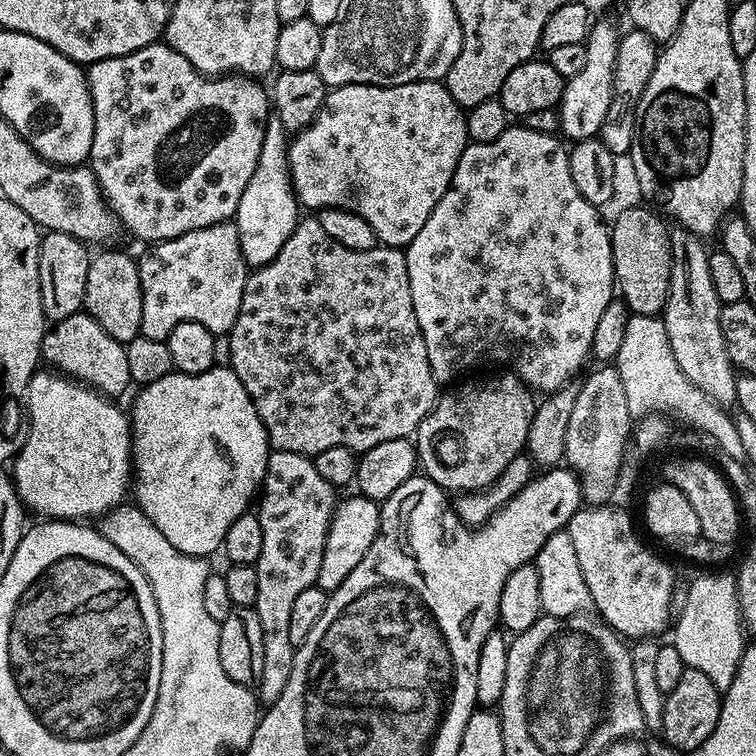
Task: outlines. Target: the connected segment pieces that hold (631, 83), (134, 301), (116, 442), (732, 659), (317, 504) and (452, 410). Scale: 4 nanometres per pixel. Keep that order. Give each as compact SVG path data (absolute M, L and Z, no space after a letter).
M629 27L621 35L618 58L614 62L614 94L610 98L610 110L602 122L599 140L618 158L631 153L634 134L636 133L636 111L642 98L642 90L646 90L646 82L650 82L650 74L654 74L658 55L657 41L644 34L642 30Z
M100 250L100 252L91 257L86 270L86 294L84 295L83 311L88 313L90 318L94 318L94 322L98 322L98 326L102 326L102 330L106 330L106 334L110 334L110 338L114 338L119 344L129 344L136 336L140 335L140 327L142 326L142 282L140 281L140 265L137 257L134 255L127 256L124 252L104 252L108 250Z
M37 370L32 376L31 382L28 384L26 393L26 435L24 437L24 444L20 447L19 452L16 453L14 459L10 464L10 475L12 483L16 485L16 492L20 495L20 503L24 505L29 513L37 512L37 517L51 518L54 520L67 520L69 522L88 522L93 518L105 516L107 512L111 512L113 508L125 503L127 494L130 492L130 485L134 480L134 473L132 471L132 422L127 411L124 412L119 408L115 399L109 398L103 392L98 392L94 388L89 388L56 370L48 370L52 372L44 372L44 370Z
M704 570L701 576L693 578L684 596L684 605L681 608L679 605L670 642L678 654L682 654L685 668L706 674L706 678L710 678L710 682L714 682L714 686L723 694L730 682L734 682L734 674L746 647L746 629L740 617L736 577L731 571L722 571L726 570Z
M275 450L269 451L268 454L268 472L264 475L262 485L262 495L259 497L258 515L262 522L262 554L258 554L254 565L258 574L258 598L255 602L255 610L258 614L258 622L262 622L262 642L264 644L264 664L262 665L262 678L258 685L258 699L261 705L267 706L278 702L278 698L282 694L282 690L286 690L286 682L290 682L290 670L294 670L294 658L296 657L297 645L290 642L290 613L292 613L294 602L298 599L298 594L302 594L302 590L316 587L316 579L322 570L322 558L326 550L326 538L330 530L330 522L332 515L338 503L337 489L330 486L330 482L326 482L326 478L322 478L322 474L318 474L318 470L314 466L312 457L303 456L302 454L290 454L289 452L278 452Z
M515 374L504 375L508 376L488 376L485 380L472 380L469 384L460 382L455 386L449 387L445 391L449 392L445 396L443 393L437 399L436 404L430 410L430 414L426 414L426 418L422 418L422 422L416 427L414 443L416 445L419 467L422 469L423 475L433 480L439 488L444 489L445 493L474 492L478 488L490 486L490 482L494 482L498 478L498 474L502 474L502 470L506 470L506 466L510 466L510 462L514 462L514 458L525 451L528 435L530 434L530 422L532 421L533 414L536 412L537 401L535 399L532 400L532 396L534 397L533 389L529 388L519 376Z

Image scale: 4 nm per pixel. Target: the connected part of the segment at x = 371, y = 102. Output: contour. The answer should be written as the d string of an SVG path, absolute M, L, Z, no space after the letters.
M419 80L402 86L386 86L385 88L373 84L351 84L333 88L325 95L324 104L318 110L314 122L310 122L310 126L295 133L288 145L288 169L292 175L292 188L296 192L296 199L305 209L341 208L350 210L354 214L358 214L358 218L370 222L370 230L374 230L377 241L381 245L401 250L407 249L408 244L414 242L414 238L418 238L418 230L422 230L422 226L426 226L426 218L430 218L430 214L434 214L434 206L438 206L438 202L442 202L442 194L446 194L446 190L454 178L458 158L462 158L464 149L470 143L464 121L465 115L465 109L461 108L458 102L454 102L450 90L438 80Z

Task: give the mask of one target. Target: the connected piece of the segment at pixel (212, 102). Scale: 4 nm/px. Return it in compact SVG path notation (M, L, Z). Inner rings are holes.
M163 42L151 44L142 50L134 50L134 54L106 58L96 64L87 65L86 75L94 108L94 142L90 146L88 160L108 208L120 219L125 233L129 232L140 240L148 240L147 242L159 242L178 238L190 230L202 230L206 226L223 224L235 217L238 198L242 198L242 190L246 190L246 182L250 182L250 174L254 174L254 166L258 166L258 154L262 154L264 127L268 124L270 115L270 92L265 85L264 88L260 85L263 83L239 74L215 78L204 76L194 66L190 66L190 62L186 62L186 58L178 54L178 50Z

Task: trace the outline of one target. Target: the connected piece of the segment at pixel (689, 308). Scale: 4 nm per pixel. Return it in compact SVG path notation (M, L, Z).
M676 226L669 231L670 254L670 294L662 313L666 326L666 338L670 338L670 350L674 354L674 362L678 362L678 370L702 390L715 404L732 406L736 402L737 369L732 366L732 359L726 350L726 338L722 334L720 309L722 307L718 293L714 290L714 282L710 279L709 249L704 248L705 241L695 236L690 230Z

